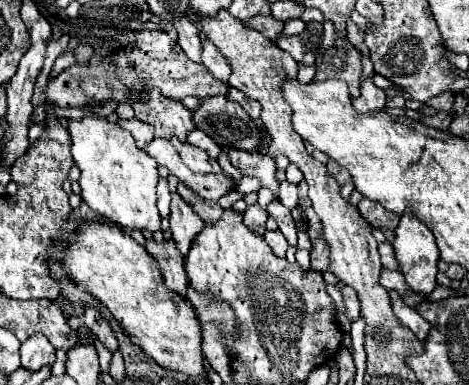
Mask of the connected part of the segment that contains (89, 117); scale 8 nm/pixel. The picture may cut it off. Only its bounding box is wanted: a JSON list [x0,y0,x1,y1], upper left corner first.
[69,113,161,231]

